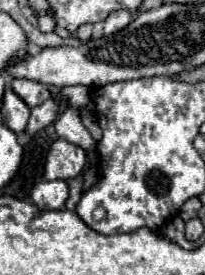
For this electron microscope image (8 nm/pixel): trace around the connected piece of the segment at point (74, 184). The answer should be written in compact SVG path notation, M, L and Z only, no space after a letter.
M79 175L79 177L73 177L73 179L69 179L67 181L69 183L69 199L67 199L67 209L69 211L75 211L75 207L77 207L77 203L79 203L79 199L81 199L81 189L83 189L83 175Z

